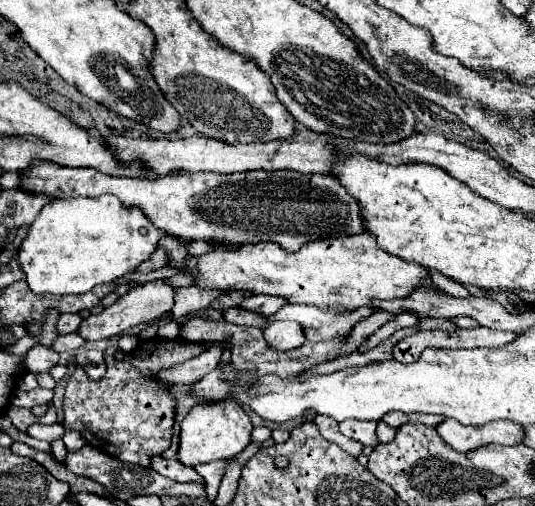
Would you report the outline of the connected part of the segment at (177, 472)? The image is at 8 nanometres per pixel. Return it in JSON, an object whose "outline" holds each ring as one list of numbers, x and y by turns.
{"outline":[[155,456,153,468,159,474,163,474,163,476,175,480,175,482,197,482,197,484,205,484,205,480,195,472,195,468,189,468,189,466,181,464,179,460,167,460,163,456]]}

